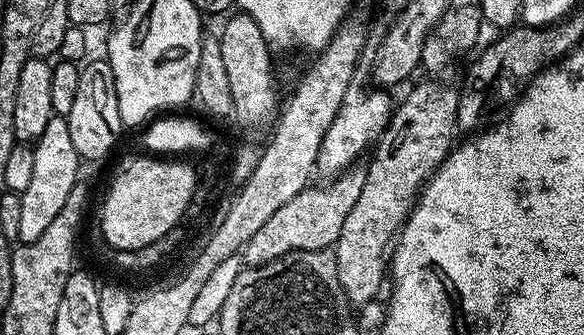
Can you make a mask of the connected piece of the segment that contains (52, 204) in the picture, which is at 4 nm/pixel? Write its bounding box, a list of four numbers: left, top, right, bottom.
[18,114,82,244]

